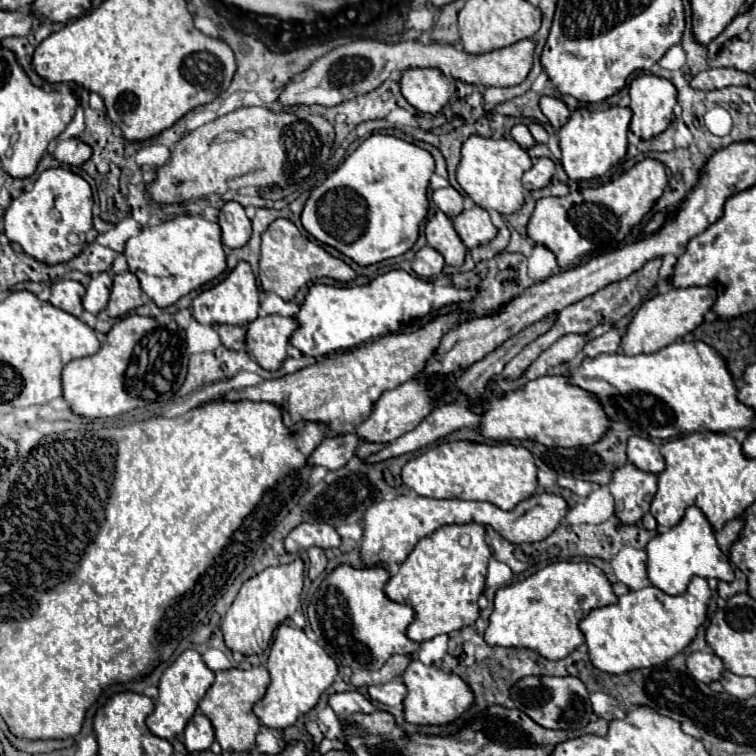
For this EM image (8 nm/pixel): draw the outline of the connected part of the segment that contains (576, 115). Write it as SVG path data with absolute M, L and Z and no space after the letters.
M613 106L609 110L591 112L589 108L577 108L571 112L565 126L559 128L559 148L561 164L569 178L589 180L603 176L613 164L617 164L627 152L627 130L629 130L631 110L623 106Z

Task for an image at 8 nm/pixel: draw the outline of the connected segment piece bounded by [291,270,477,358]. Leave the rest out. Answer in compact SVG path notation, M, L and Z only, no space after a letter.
M391 270L365 286L331 286L313 284L305 294L299 312L293 316L297 320L297 330L291 336L291 344L305 356L321 358L329 352L347 350L363 340L373 340L391 332L393 318L399 322L409 322L437 310L445 304L463 302L475 298L475 290L459 290L453 286L435 286L429 280L407 274L405 270Z

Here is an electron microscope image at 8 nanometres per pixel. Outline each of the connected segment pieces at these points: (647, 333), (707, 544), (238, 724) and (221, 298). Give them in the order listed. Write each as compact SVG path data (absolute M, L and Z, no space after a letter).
M699 286L677 288L667 294L653 296L651 300L641 304L641 308L635 312L635 318L627 326L621 338L621 352L625 352L627 356L641 352L649 354L661 350L663 346L673 344L677 338L693 332L703 322L703 314L713 306L715 298L717 298L715 288L699 288Z
M697 506L687 508L681 522L677 526L673 526L669 532L657 534L647 544L647 554L649 554L647 572L649 572L651 584L671 596L685 592L687 584L693 576L717 578L717 580L725 580L725 582L733 580L733 566L731 566L727 554L723 554L721 548L717 546L713 528Z
M263 666L241 670L229 668L215 672L215 682L199 702L201 712L211 720L215 738L223 750L249 752L255 748L255 736L259 732L259 718L253 714L253 704L265 694L269 686L269 672Z
M239 262L233 272L227 274L225 280L215 284L209 290L203 290L195 300L193 300L193 316L201 324L247 324L259 316L259 288L255 282L255 274L247 262Z

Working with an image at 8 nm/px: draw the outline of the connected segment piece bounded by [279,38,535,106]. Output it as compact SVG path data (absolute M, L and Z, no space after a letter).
M357 40L343 46L333 48L325 56L321 56L313 66L309 66L303 74L295 76L279 96L279 102L283 106L295 106L295 104L321 104L321 106L337 106L345 100L351 100L355 96L367 94L381 86L393 70L407 70L407 68L439 68L443 74L453 76L467 84L477 86L515 86L521 84L527 74L531 72L535 56L535 40L521 40L507 48L499 48L487 54L467 54L463 50L457 50L449 44L423 44L419 40L415 42L399 42L399 44L383 44L377 40Z

